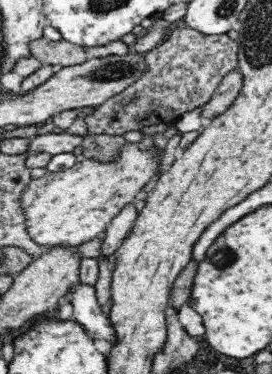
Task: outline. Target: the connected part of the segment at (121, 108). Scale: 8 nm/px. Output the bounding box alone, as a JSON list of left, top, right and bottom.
[82,27,239,135]

